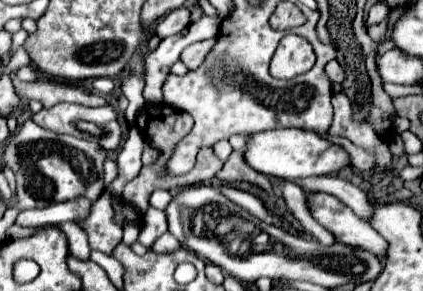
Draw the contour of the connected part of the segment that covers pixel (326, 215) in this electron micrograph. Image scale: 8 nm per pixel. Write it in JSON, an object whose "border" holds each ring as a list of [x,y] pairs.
{"border":[[[309,193],[307,205],[311,215],[327,227],[339,243],[365,249],[377,257],[387,257],[387,241],[363,219],[359,219],[345,203],[327,193]]]}

